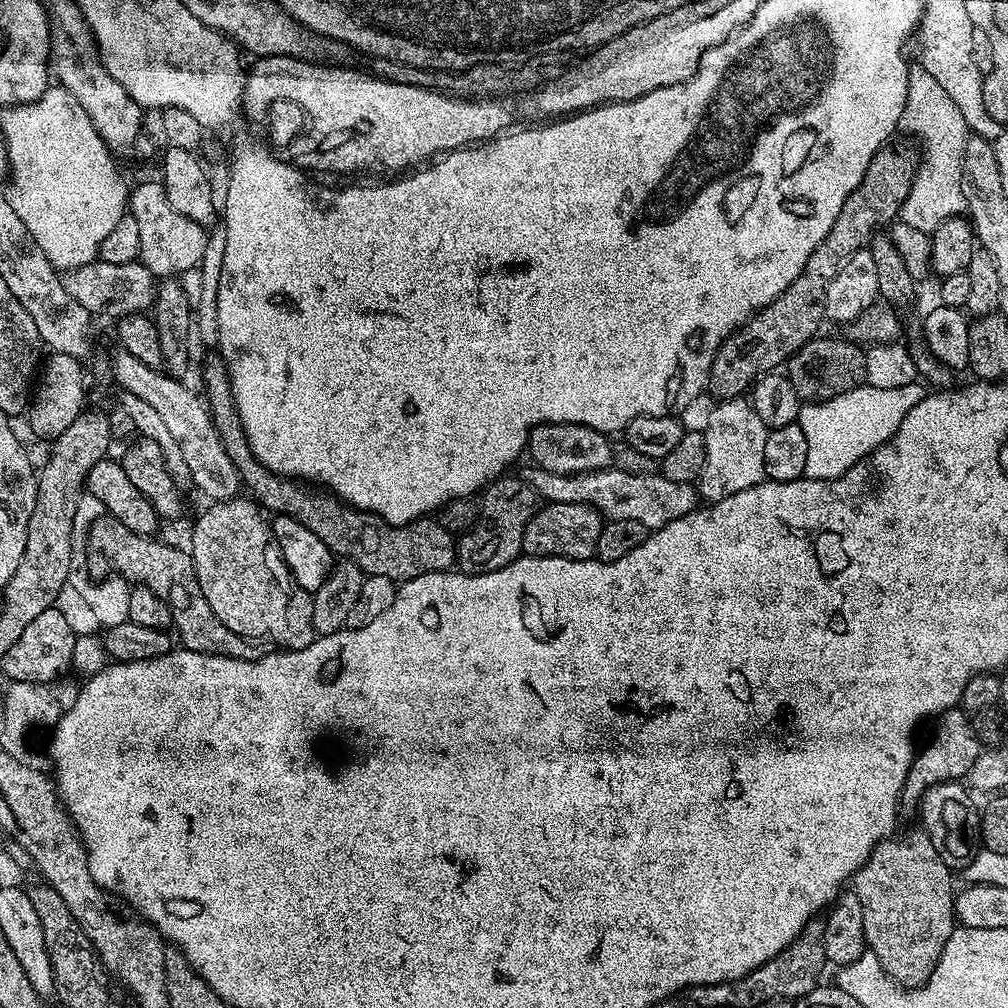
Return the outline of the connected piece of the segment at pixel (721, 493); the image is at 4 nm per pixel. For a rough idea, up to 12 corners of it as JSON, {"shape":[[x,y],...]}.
{"shape":[[747,399],[702,425],[698,496],[715,502],[766,479],[770,430]]}

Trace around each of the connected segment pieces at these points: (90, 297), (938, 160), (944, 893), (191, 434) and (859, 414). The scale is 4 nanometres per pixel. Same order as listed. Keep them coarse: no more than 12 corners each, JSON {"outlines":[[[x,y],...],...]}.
{"outlines":[[[97,259],[69,269],[66,292],[90,316],[149,311],[144,264]],[[919,66],[900,128],[922,163],[899,223],[930,234],[965,211],[964,142],[950,94]],[[922,830],[852,879],[867,949],[920,987],[956,927],[952,870]],[[117,351],[112,376],[166,422],[209,501],[240,475],[201,393]],[[867,382],[808,402],[809,480],[833,480],[882,446],[926,395]]]}

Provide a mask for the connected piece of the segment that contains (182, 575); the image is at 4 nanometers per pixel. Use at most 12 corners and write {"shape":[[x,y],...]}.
{"shape":[[117,520],[86,533],[87,571],[154,590],[187,651],[262,659],[210,610],[191,555]]}

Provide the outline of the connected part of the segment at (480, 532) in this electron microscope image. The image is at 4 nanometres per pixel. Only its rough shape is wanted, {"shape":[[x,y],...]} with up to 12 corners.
{"shape":[[505,474],[483,489],[476,527],[459,537],[459,571],[517,559],[538,510],[535,490]]}

